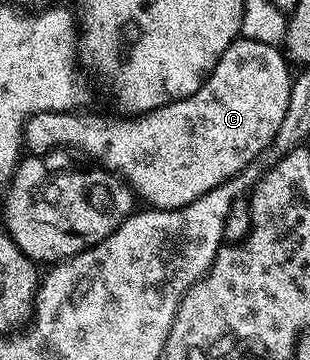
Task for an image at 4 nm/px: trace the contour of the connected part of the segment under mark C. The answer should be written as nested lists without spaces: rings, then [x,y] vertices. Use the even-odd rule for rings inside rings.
[[[237,39],[224,52],[214,71],[204,80],[204,86],[194,95],[172,101],[148,113],[128,115],[125,121],[103,121],[100,117],[83,117],[80,111],[39,113],[24,122],[24,149],[32,155],[48,155],[51,149],[73,149],[85,153],[89,162],[115,175],[131,186],[132,192],[145,206],[154,209],[177,209],[194,203],[206,191],[230,180],[272,144],[286,106],[290,104],[293,70],[277,46]]]

